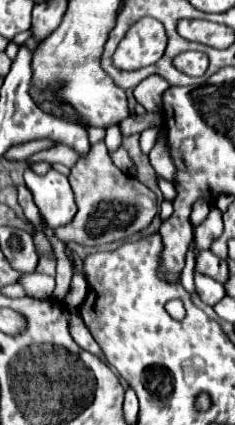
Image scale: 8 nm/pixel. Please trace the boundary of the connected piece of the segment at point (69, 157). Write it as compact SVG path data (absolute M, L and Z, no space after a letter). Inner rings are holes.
M55 145L51 149L39 151L33 157L29 157L29 163L37 163L37 161L47 161L47 163L63 163L67 167L73 167L77 161L81 159L81 153L77 153L75 149L67 147L67 145Z

